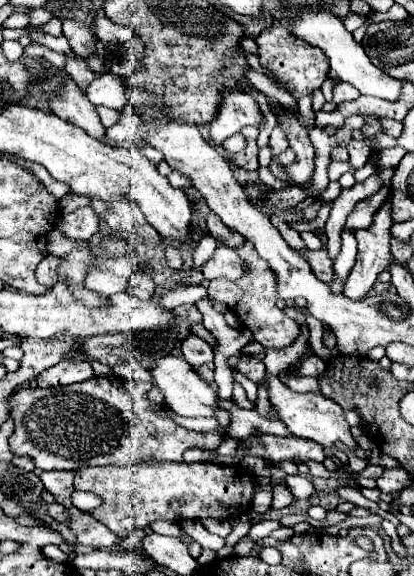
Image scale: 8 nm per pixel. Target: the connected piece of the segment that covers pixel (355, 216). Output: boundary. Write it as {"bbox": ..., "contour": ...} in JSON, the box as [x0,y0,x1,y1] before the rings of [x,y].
{"bbox":[346,191,386,231],"contour":[[[378,191],[366,199],[362,199],[360,203],[356,203],[354,211],[348,215],[346,221],[346,229],[348,231],[356,231],[360,227],[370,227],[370,219],[374,215],[374,211],[378,211],[378,203],[382,203],[382,199],[386,199],[386,191]]]}

